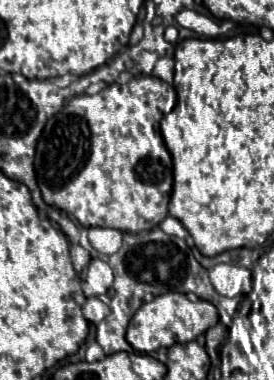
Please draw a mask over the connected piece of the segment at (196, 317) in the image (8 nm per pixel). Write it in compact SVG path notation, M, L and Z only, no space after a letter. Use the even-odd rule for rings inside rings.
M167 292L163 296L153 298L151 302L145 302L137 310L137 314L131 318L129 328L127 328L127 342L135 350L139 350L143 354L149 354L149 352L155 352L155 350L159 350L163 346L169 348L173 344L191 342L199 334L203 334L211 326L215 326L217 322L219 322L219 314L217 314L217 308L211 302L207 302L207 300L191 302L185 294Z

